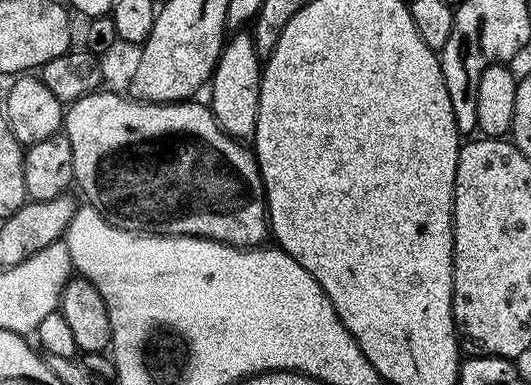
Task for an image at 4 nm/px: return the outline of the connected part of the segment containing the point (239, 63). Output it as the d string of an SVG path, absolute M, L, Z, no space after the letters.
M233 32L227 38L224 48L220 50L216 70L212 72L210 78L210 90L212 89L210 108L220 128L231 137L252 139L256 136L261 72L262 58L256 53L256 42L253 41L251 32Z

